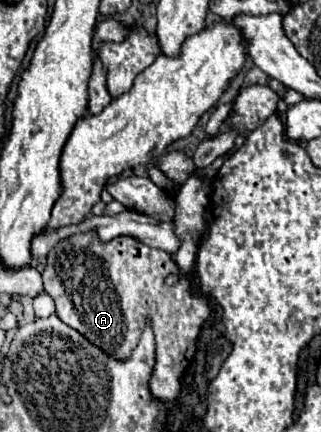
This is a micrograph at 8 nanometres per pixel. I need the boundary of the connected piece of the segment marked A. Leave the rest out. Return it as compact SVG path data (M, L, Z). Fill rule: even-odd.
M85 231L85 233L75 233L63 241L59 241L47 255L47 265L43 271L43 287L45 291L53 297L57 315L61 321L83 333L91 343L99 345L105 353L117 357L117 359L127 359L131 349L139 343L141 331L145 327L145 317L153 317L153 333L157 341L157 365L151 377L151 393L161 399L169 401L173 399L179 389L181 389L181 375L191 363L195 355L195 343L201 333L203 323L211 317L211 305L205 295L195 293L193 283L181 275L175 259L169 253L163 253L159 249L151 249L137 241L135 237L115 237L107 243L103 243L97 235L97 231ZM177 275L179 281L173 285L167 285L167 277Z

